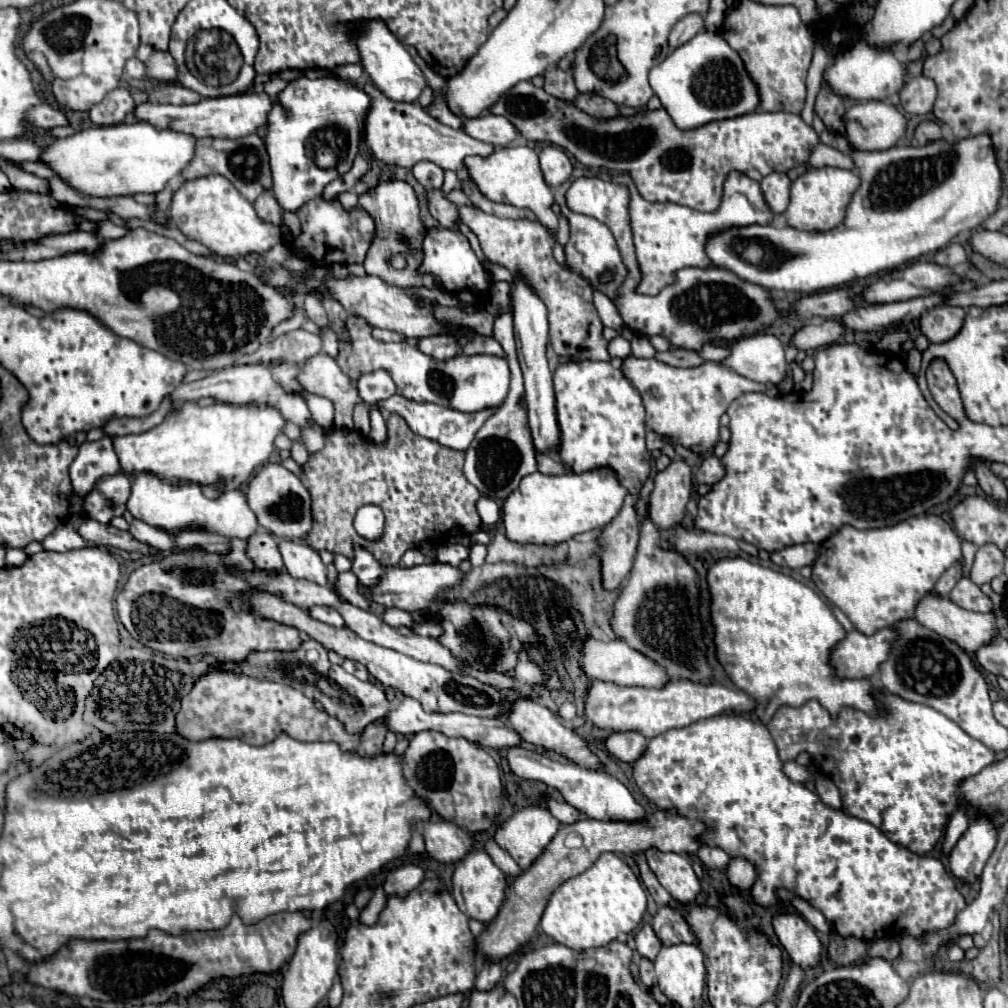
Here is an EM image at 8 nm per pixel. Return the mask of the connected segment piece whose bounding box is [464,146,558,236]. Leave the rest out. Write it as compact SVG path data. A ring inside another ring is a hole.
M508 146L508 148L494 148L492 154L488 156L466 156L464 168L468 174L468 180L476 184L478 192L484 194L492 202L502 202L502 204L512 204L518 208L530 208L538 222L556 236L558 232L558 220L556 214L550 210L550 204L554 202L552 188L546 186L540 166L538 166L538 156L532 148L528 146Z

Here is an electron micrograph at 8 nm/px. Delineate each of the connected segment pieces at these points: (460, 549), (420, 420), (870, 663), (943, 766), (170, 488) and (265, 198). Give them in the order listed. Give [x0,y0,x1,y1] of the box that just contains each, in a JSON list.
[[438,544,468,564],[378,396,494,450],[830,628,898,676],[768,694,994,854],[126,472,258,540],[254,192,282,224]]

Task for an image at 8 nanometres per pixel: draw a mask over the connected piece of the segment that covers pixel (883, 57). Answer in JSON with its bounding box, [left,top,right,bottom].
[824,40,906,100]

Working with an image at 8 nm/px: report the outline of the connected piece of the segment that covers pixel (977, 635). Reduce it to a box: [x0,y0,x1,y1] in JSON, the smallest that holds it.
[916,594,1000,652]

